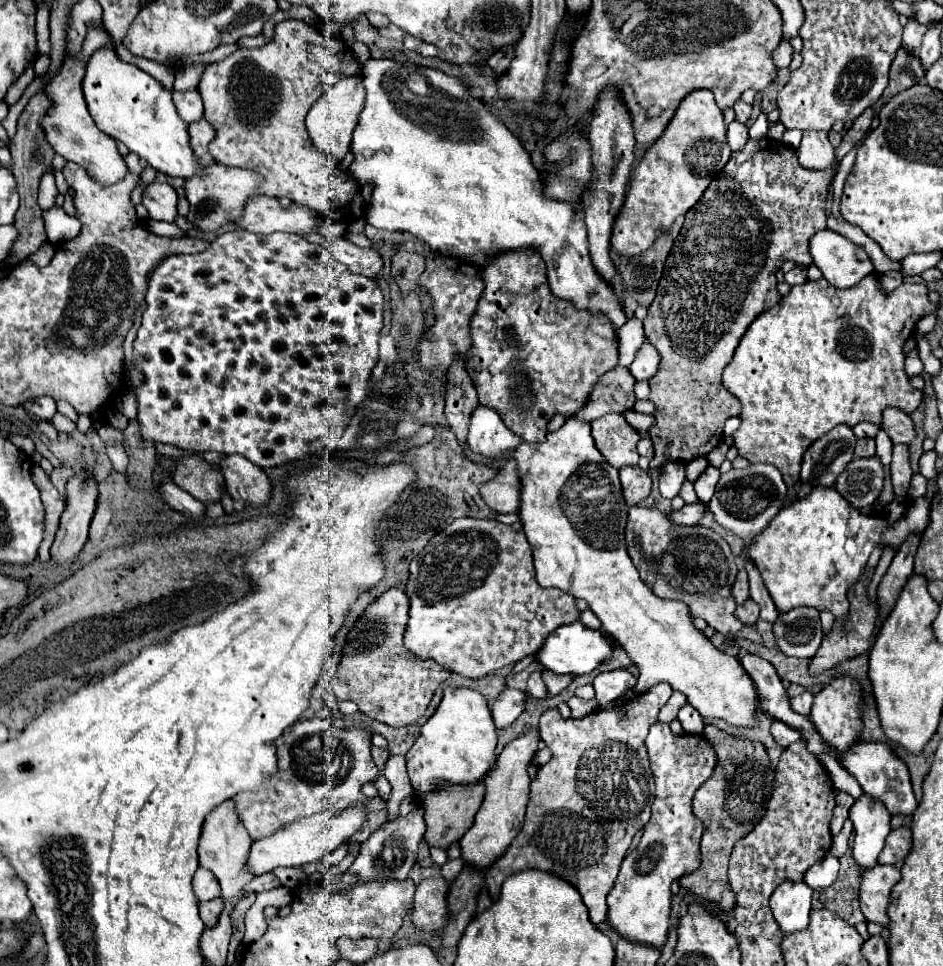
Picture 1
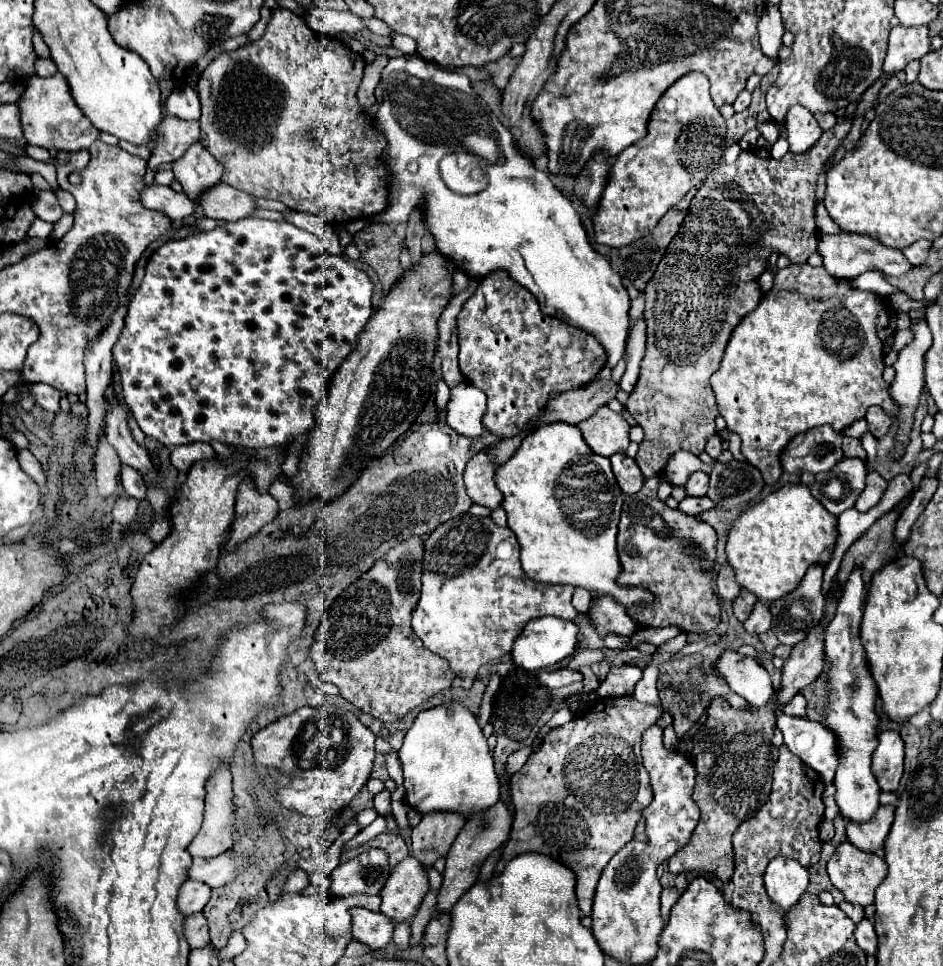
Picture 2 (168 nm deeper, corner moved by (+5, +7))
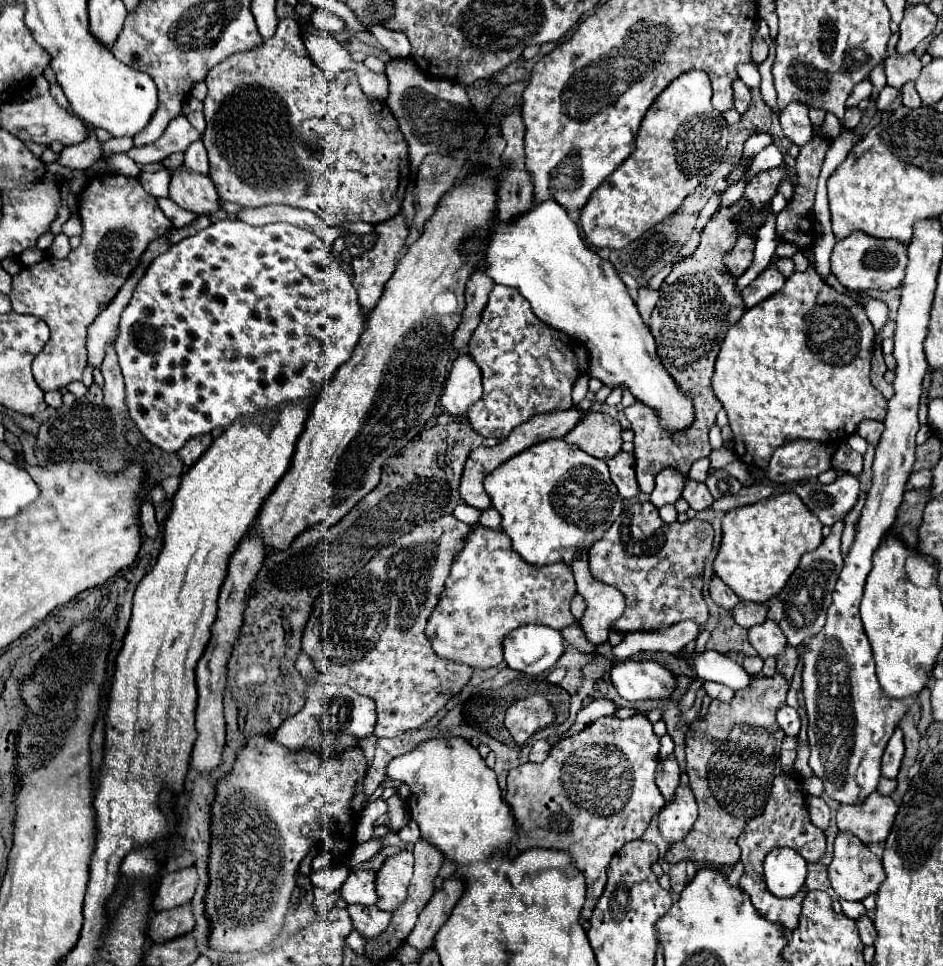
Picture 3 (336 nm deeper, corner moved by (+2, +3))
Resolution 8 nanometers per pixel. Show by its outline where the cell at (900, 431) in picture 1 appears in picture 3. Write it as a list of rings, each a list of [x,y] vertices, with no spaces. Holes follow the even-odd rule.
[[[863,421],[859,423],[857,427],[857,433],[871,445],[877,445],[879,443],[879,437],[883,433],[883,423],[877,423],[877,421]]]

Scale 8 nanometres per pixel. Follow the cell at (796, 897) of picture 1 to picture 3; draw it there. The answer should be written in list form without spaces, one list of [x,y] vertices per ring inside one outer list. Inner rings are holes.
[[[775,847],[763,863],[767,889],[775,897],[793,897],[805,883],[807,863],[789,847]]]

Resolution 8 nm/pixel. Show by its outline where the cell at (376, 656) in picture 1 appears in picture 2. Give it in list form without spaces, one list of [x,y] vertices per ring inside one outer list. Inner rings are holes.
[[[422,537],[398,543],[356,585],[348,587],[322,619],[312,659],[320,677],[334,683],[340,695],[380,721],[402,719],[430,695],[448,689],[454,673],[448,661],[428,651],[412,633],[410,613],[420,597]]]

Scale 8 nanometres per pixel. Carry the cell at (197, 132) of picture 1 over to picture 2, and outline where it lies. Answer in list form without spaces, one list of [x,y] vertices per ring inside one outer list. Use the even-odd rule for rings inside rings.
[[[168,115],[164,119],[164,145],[160,145],[160,149],[152,149],[148,167],[152,171],[158,171],[160,165],[174,163],[198,139],[200,139],[200,123],[198,121],[186,121],[186,119],[176,119],[176,117]]]

